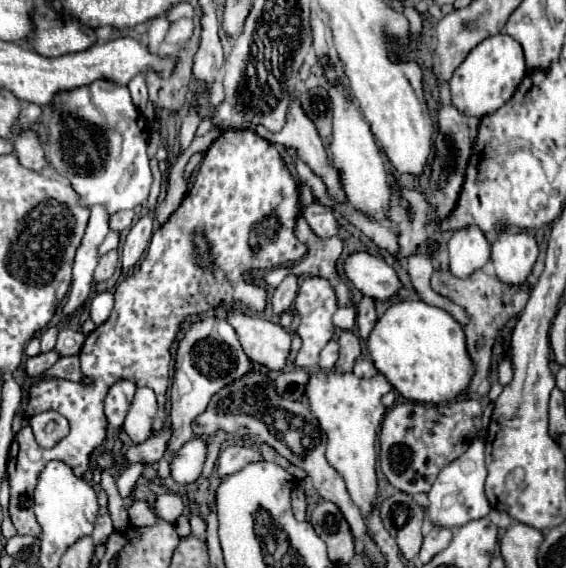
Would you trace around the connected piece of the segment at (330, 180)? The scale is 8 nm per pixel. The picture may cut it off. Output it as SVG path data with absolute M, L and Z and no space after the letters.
M293 103L293 105L291 105L291 109L289 109L289 113L287 113L287 123L285 123L285 127L283 127L279 133L265 131L263 127L257 127L257 133L259 133L261 137L265 137L267 141L271 141L271 143L279 143L279 145L283 145L283 147L293 147L295 153L297 153L297 157L303 159L303 161L311 167L311 171L313 171L317 177L321 177L321 181L323 181L325 187L327 187L327 195L329 195L333 201L347 201L347 199L345 199L345 191L343 191L341 173L335 169L333 161L329 159L329 155L327 155L327 151L325 151L325 147L323 147L323 143L321 143L321 137L319 137L317 131L315 131L315 125L307 119L307 115L303 113L303 109L301 109L299 103Z

